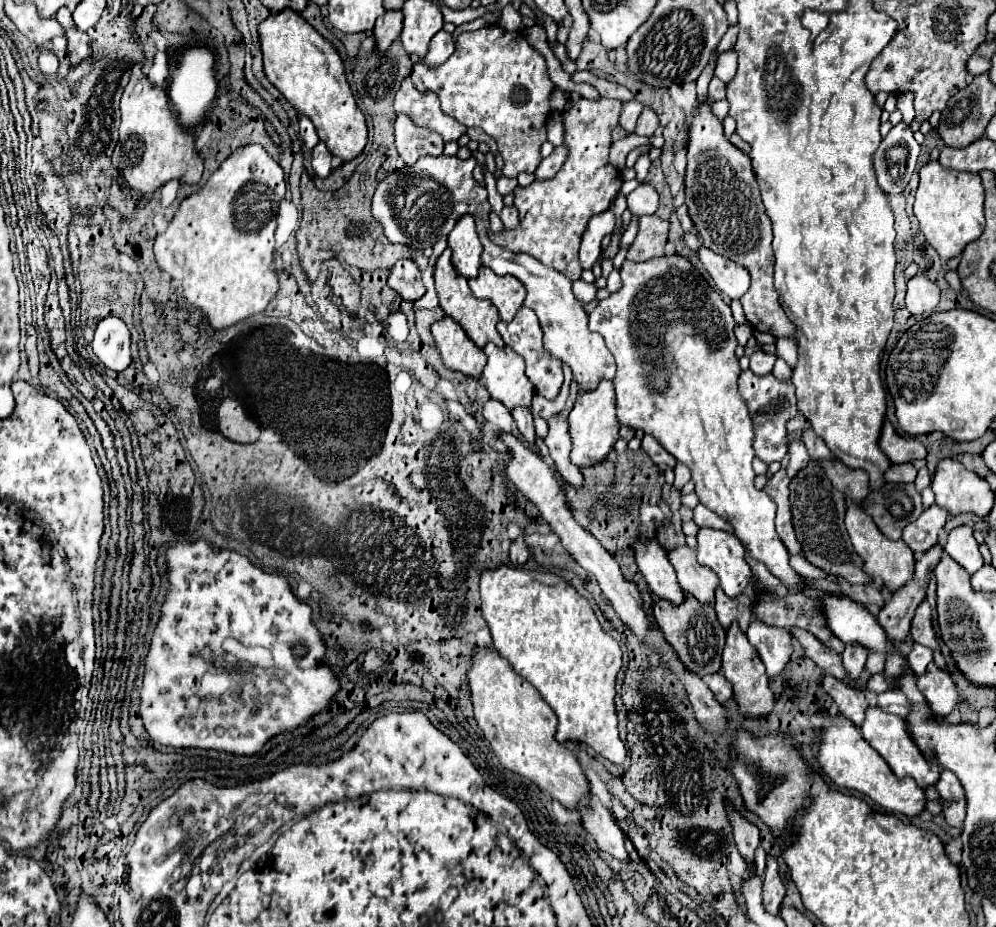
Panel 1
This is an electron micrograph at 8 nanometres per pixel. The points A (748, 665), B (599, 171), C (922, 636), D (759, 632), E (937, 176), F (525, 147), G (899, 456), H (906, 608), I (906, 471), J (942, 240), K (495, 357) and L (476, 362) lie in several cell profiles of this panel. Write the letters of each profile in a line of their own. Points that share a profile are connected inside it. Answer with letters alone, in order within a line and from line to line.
A
B
C
D
E J
F
G
H
I
K
L

